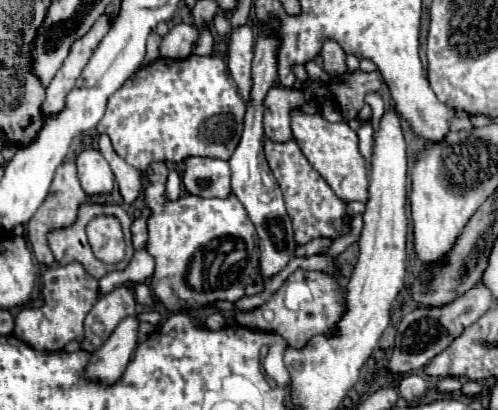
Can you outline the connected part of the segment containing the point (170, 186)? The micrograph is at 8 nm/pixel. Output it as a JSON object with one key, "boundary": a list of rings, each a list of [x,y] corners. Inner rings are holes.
{"boundary":[[[175,170],[169,172],[167,184],[165,184],[165,198],[167,200],[177,200],[181,196],[181,178]]]}

